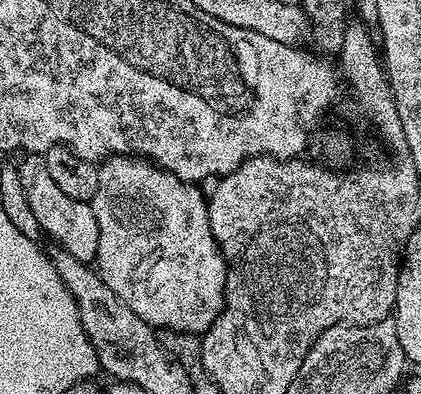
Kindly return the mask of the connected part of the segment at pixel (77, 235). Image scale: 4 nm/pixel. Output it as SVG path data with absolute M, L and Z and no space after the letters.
M30 153L25 156L23 163L17 164L20 173L20 185L24 185L24 194L28 196L28 205L32 205L32 213L36 213L36 221L42 226L47 236L58 242L57 246L63 251L72 253L76 261L93 264L98 258L100 249L100 225L96 221L96 213L90 203L76 201L68 197L68 193L52 181L48 173L45 154Z

